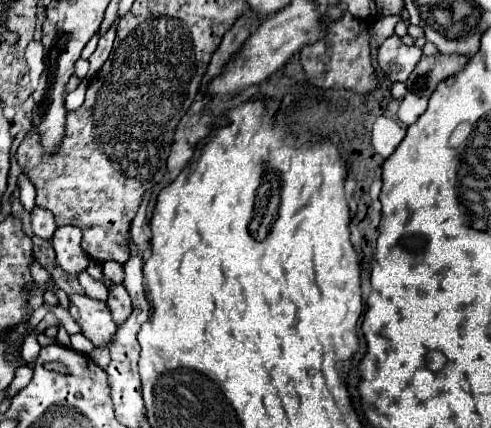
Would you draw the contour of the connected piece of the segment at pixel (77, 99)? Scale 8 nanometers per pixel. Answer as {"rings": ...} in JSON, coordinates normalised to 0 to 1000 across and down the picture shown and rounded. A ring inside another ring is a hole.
{"rings":[[[173,182],[173,187],[161,196],[161,206],[157,206],[157,210],[149,210],[149,215],[141,215],[141,220],[136,220],[132,250],[138,259],[151,259],[169,243],[177,213],[177,192],[181,192],[181,187]]]}

